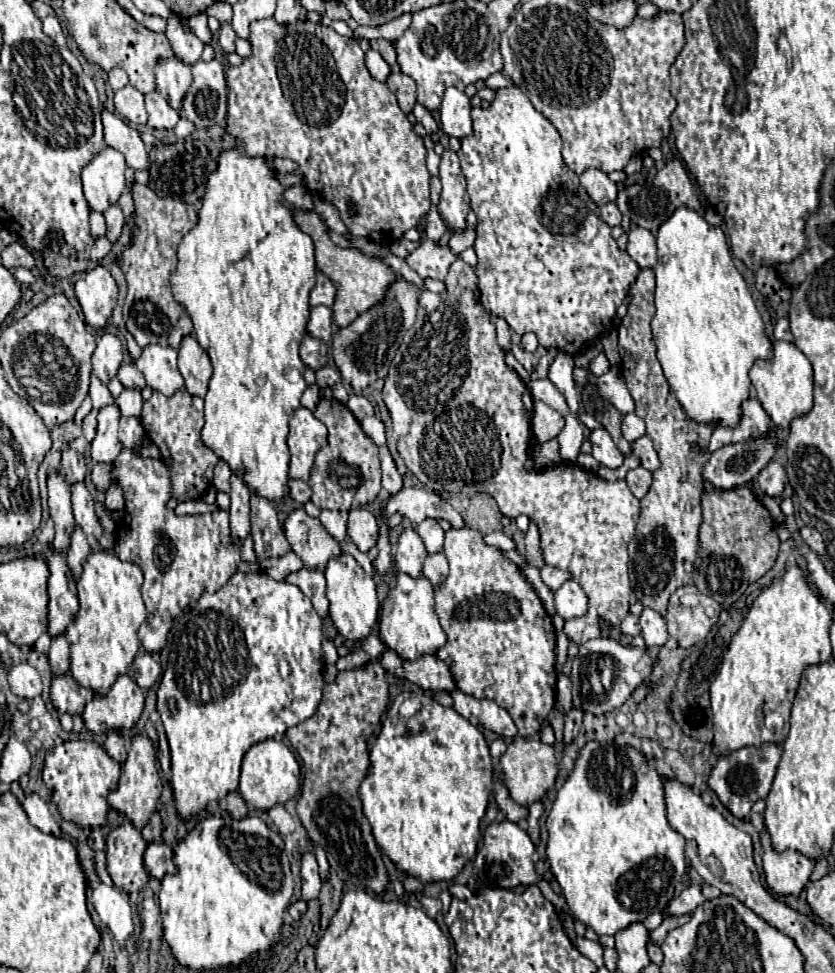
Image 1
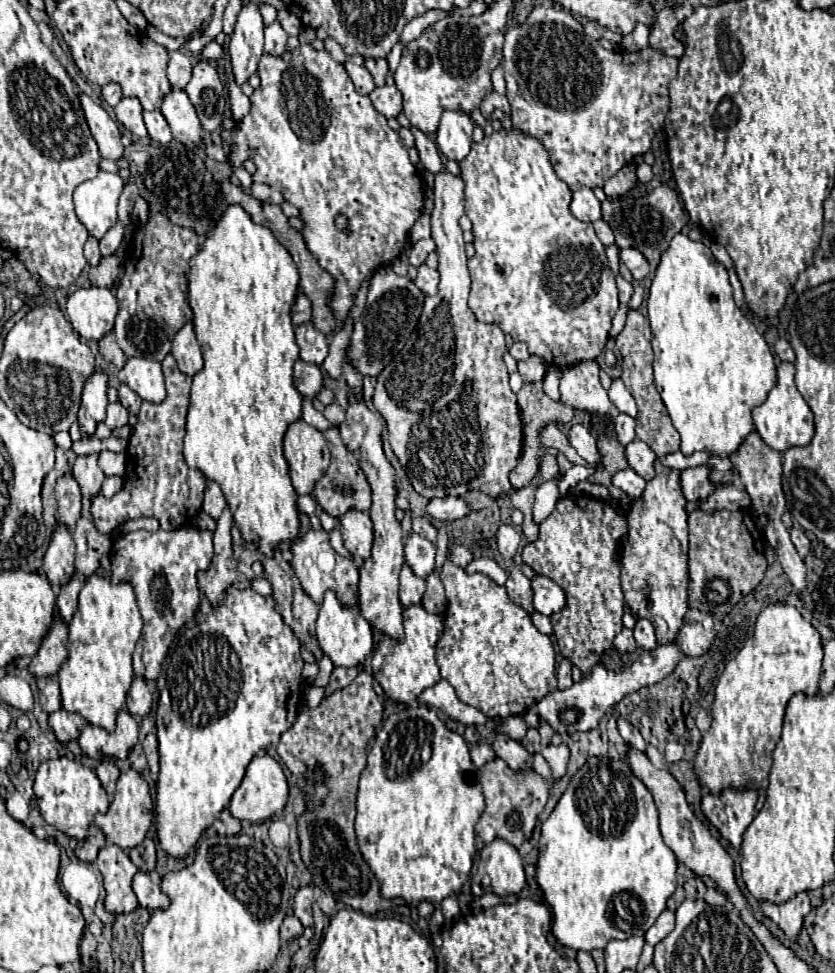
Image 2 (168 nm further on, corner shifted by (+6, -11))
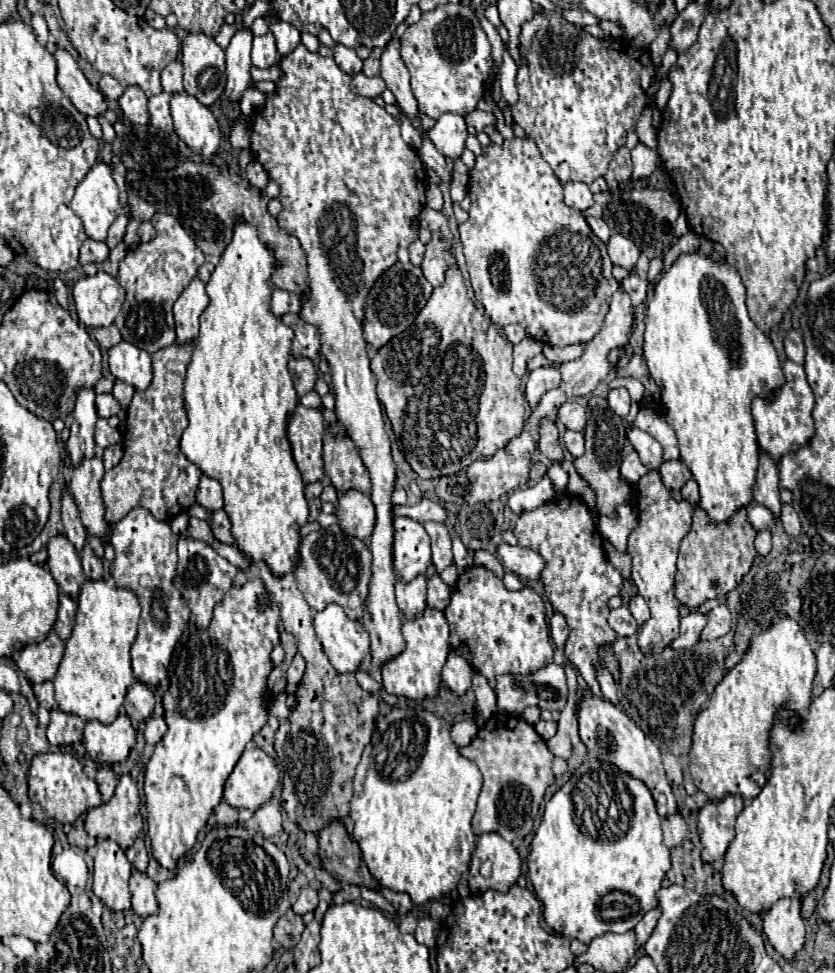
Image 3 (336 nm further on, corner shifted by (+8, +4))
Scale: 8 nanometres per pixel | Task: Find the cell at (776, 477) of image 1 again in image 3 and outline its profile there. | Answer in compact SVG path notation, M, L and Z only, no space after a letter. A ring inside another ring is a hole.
M690 480L690 482L684 484L684 488L682 488L682 498L688 500L690 504L700 502L700 492L698 492L698 484L696 484L696 480Z

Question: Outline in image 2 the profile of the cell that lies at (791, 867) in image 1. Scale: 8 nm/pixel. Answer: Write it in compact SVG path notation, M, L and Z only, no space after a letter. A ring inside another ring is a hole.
M802 893L782 905L764 901L760 907L762 907L764 917L772 919L784 931L784 935L788 939L796 939L800 935L804 917L810 913L810 897L808 897L808 893Z

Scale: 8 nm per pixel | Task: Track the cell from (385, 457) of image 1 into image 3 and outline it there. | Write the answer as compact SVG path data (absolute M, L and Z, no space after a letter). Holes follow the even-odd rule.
M424 522L424 528L432 538L432 560L434 560L436 572L440 574L452 562L450 532L444 524L436 524L436 522Z

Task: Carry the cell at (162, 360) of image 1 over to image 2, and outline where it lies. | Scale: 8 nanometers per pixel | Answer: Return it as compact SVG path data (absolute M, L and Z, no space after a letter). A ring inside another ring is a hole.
M134 357L128 359L126 365L118 373L120 383L134 389L144 401L150 403L162 403L166 397L164 387L164 373L158 361Z

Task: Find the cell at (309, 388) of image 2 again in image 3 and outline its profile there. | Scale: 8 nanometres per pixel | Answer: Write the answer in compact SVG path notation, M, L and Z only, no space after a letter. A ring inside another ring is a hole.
M290 358L288 360L288 370L292 374L292 382L294 388L298 392L298 396L304 396L306 392L310 392L316 384L316 368L314 362L310 358Z

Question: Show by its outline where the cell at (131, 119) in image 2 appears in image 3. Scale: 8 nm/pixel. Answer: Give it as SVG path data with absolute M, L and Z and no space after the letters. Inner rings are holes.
M128 86L124 90L124 94L118 98L118 104L120 104L124 116L128 120L132 120L134 124L148 124L148 108L146 108L146 102L148 102L148 98L136 86Z

